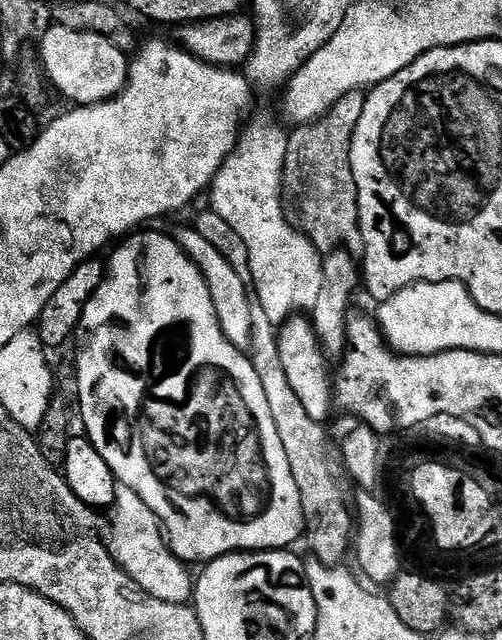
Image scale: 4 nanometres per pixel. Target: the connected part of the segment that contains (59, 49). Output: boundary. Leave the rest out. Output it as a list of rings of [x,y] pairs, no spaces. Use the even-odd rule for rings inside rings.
[[[60,26],[52,27],[41,36],[41,57],[39,57],[39,63],[48,83],[56,91],[58,88],[67,99],[74,100],[72,103],[77,106],[102,104],[105,100],[114,100],[125,89],[125,84],[129,80],[130,61],[126,53],[118,50],[106,36],[100,36],[94,32],[67,30]]]

